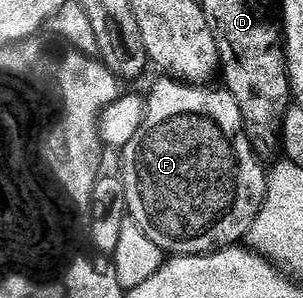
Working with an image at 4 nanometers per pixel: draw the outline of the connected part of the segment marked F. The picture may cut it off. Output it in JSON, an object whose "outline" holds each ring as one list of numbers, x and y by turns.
{"outline":[[169,75,159,76,159,81,155,83,150,89,150,97,145,98,146,102,146,114,144,115,144,123,140,123,140,131,136,131,136,135,132,135,132,139,127,143,120,151,120,157,122,157,122,170,120,170,120,176,124,183,124,191,126,192,126,207,129,216,134,220,137,225,144,231,144,235,148,235,148,239,152,239,152,243,156,243,156,247,160,247,163,254,166,255,197,255,199,253,217,253,219,249,229,249,237,246,239,243,245,242,250,236,250,228,252,223,256,223,256,215,260,215,260,207,264,203,266,198,266,175,268,172,267,166,261,165,259,154,254,148,254,143,251,141,249,134,246,133,246,123,242,118,242,112,240,107,236,103,236,99,232,99,230,92,225,87,218,87,218,89,204,89,208,87,199,87,194,83,187,83,182,79,175,79]]}

